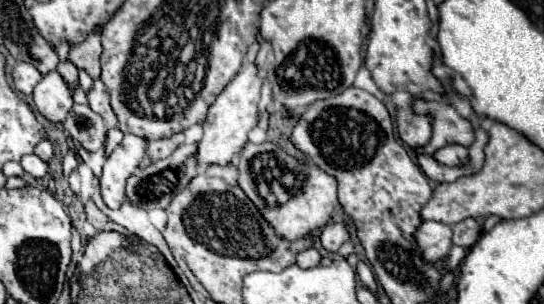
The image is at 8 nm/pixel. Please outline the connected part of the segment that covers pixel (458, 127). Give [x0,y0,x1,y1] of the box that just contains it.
[413,100,475,154]

